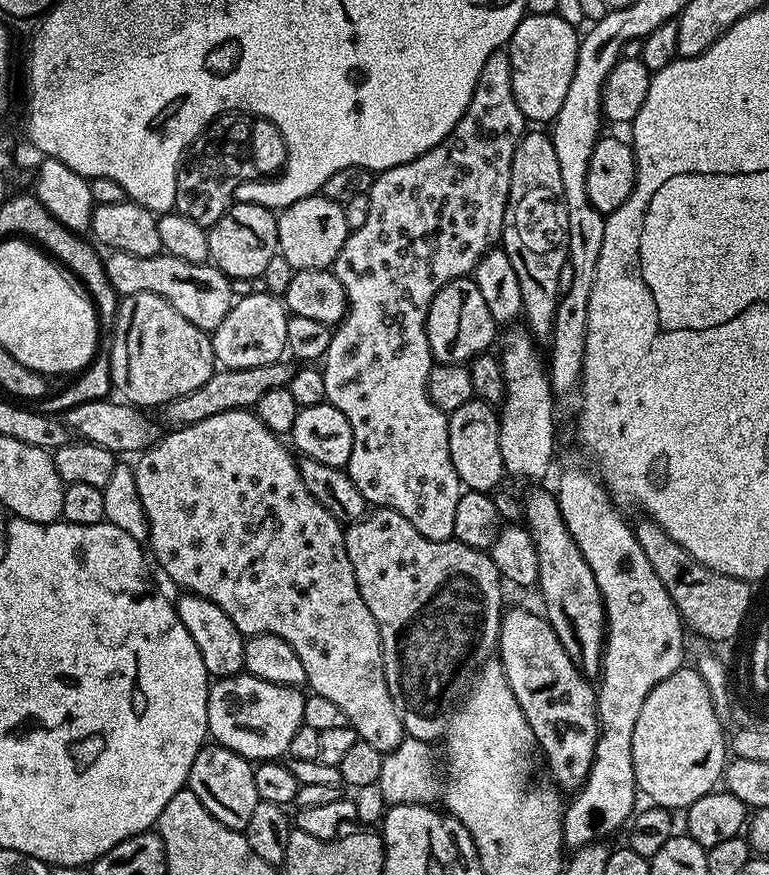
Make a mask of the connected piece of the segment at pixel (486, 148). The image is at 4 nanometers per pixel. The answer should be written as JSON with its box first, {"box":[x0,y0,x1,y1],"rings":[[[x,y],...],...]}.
{"box":[322,50,525,540],"rings":[[[501,50],[490,54],[490,58],[486,58],[486,63],[482,65],[482,74],[478,74],[478,82],[474,86],[474,94],[470,98],[470,106],[466,110],[466,114],[462,114],[462,118],[456,123],[454,130],[450,130],[450,134],[444,141],[431,148],[426,154],[422,154],[402,166],[387,168],[386,171],[379,173],[373,179],[372,188],[367,195],[370,202],[370,214],[366,214],[366,222],[363,226],[349,231],[334,265],[338,282],[342,282],[342,286],[346,290],[348,313],[339,324],[335,325],[330,338],[330,346],[322,361],[322,371],[326,378],[327,403],[333,404],[335,408],[342,410],[342,414],[346,414],[346,422],[350,422],[350,430],[354,434],[354,446],[346,465],[346,471],[354,482],[354,486],[358,486],[358,490],[362,490],[364,499],[369,505],[389,508],[402,514],[402,518],[406,518],[406,522],[410,522],[410,526],[414,526],[414,530],[418,530],[418,534],[431,540],[453,539],[454,513],[458,507],[462,485],[454,470],[454,462],[450,458],[448,416],[435,404],[428,393],[428,375],[432,373],[434,361],[430,342],[426,338],[426,318],[430,310],[430,302],[434,302],[434,294],[438,294],[438,290],[442,286],[446,286],[446,282],[475,273],[478,261],[489,250],[501,243],[504,235],[504,215],[510,194],[510,166],[514,158],[514,150],[525,131],[524,115],[522,110],[518,110],[518,102],[512,93],[512,67],[508,53]]]}

